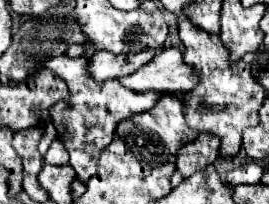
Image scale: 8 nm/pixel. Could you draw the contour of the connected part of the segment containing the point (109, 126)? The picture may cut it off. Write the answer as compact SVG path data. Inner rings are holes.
M58 56L58 58L50 58L42 64L42 66L50 66L50 70L54 70L62 80L66 80L66 84L70 88L70 100L58 102L50 110L50 118L56 128L58 140L62 140L62 144L66 146L66 150L70 154L70 166L74 168L78 180L82 180L82 182L88 182L94 176L94 172L98 168L100 152L114 138L116 126L122 120L132 118L134 114L148 112L166 94L166 92L134 92L130 88L124 88L118 80L106 80L104 84L96 82L88 72L88 62L90 62L88 56L82 56L82 58Z

